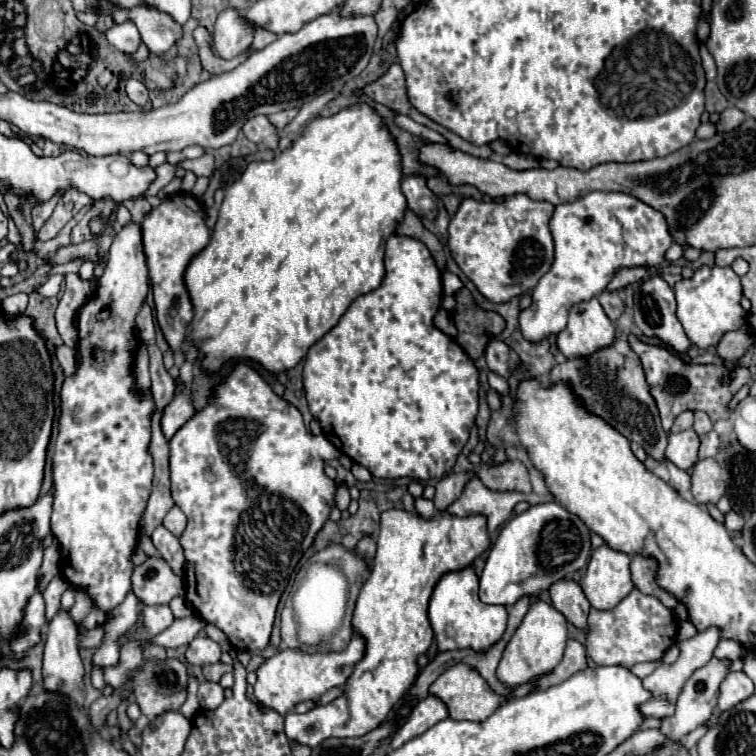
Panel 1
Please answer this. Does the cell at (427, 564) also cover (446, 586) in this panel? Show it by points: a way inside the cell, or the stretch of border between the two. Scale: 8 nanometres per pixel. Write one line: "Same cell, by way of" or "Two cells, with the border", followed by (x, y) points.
Two cells, with the border (434, 639), (434, 631), (428, 616), (428, 606), (437, 581), (445, 573), (449, 573), (449, 571), (459, 571), (459, 569), (472, 564)

